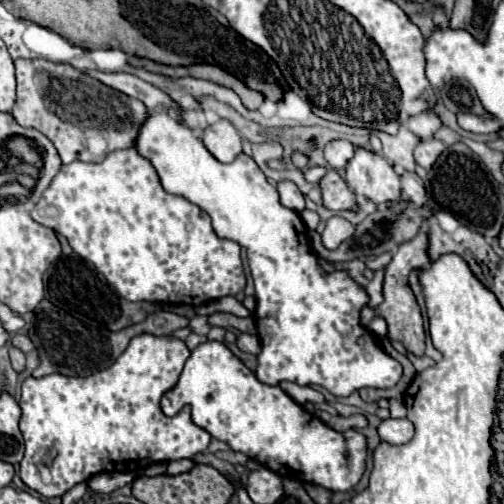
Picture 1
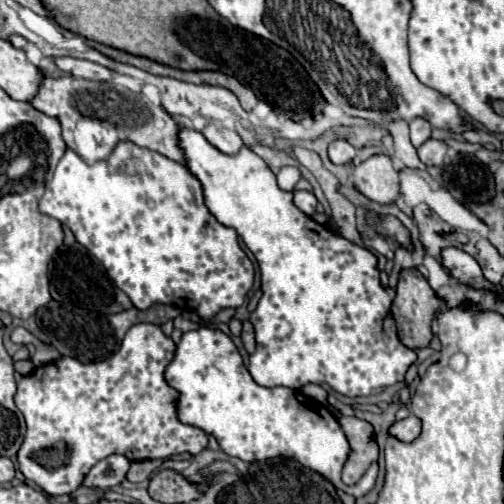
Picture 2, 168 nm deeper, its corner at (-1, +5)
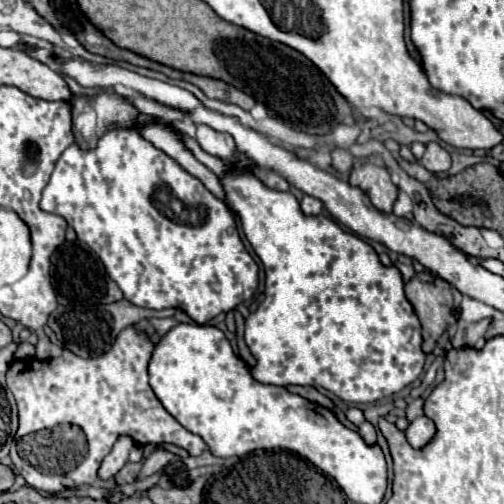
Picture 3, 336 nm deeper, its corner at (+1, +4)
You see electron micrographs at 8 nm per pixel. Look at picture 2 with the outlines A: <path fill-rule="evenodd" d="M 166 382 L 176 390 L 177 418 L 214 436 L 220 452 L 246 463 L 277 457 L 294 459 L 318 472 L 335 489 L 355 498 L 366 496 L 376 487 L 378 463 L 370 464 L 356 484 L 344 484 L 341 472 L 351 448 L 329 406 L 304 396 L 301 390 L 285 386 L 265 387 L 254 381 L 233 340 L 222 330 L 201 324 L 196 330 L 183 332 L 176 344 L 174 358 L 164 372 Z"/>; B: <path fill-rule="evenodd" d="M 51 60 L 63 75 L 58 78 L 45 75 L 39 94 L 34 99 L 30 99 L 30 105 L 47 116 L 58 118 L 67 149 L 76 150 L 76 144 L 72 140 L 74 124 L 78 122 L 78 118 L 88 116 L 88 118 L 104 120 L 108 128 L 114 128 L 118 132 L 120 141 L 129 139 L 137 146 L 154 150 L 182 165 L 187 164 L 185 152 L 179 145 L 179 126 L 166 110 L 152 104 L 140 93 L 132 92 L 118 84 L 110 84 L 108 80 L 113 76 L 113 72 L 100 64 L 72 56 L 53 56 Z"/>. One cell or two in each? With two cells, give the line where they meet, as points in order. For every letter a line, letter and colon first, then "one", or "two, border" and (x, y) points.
A: one
B: two, border (63, 74), (85, 78), (107, 81)

